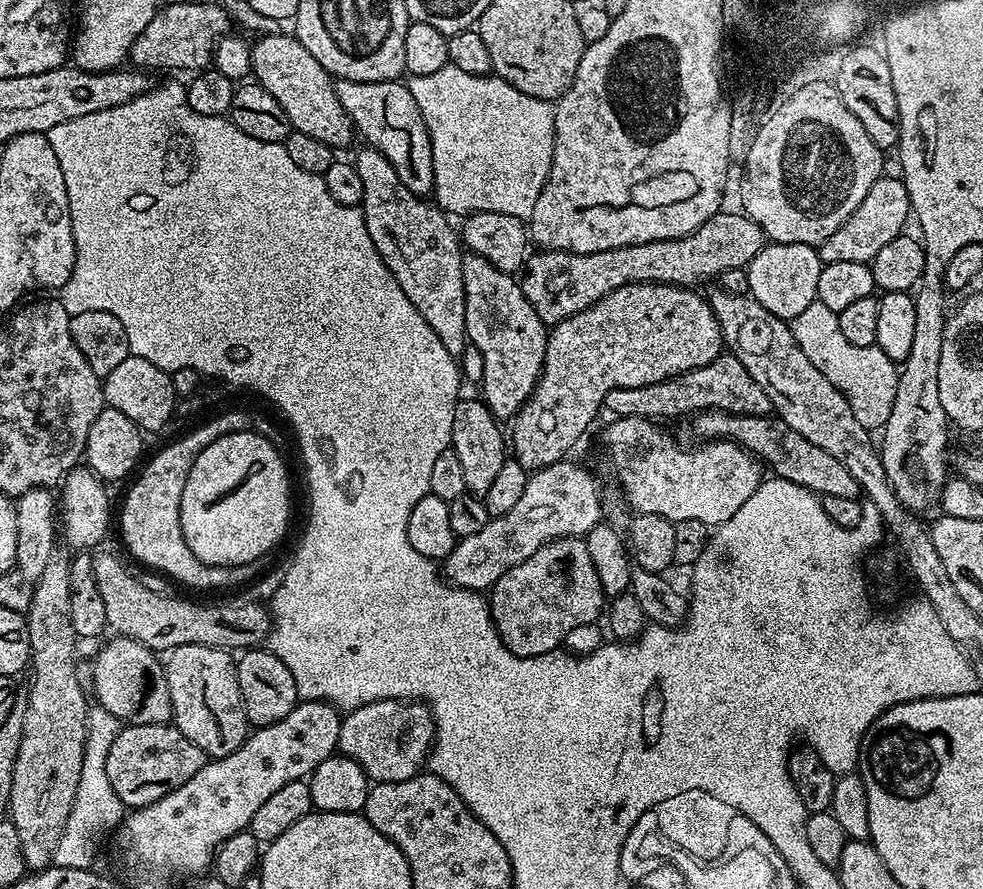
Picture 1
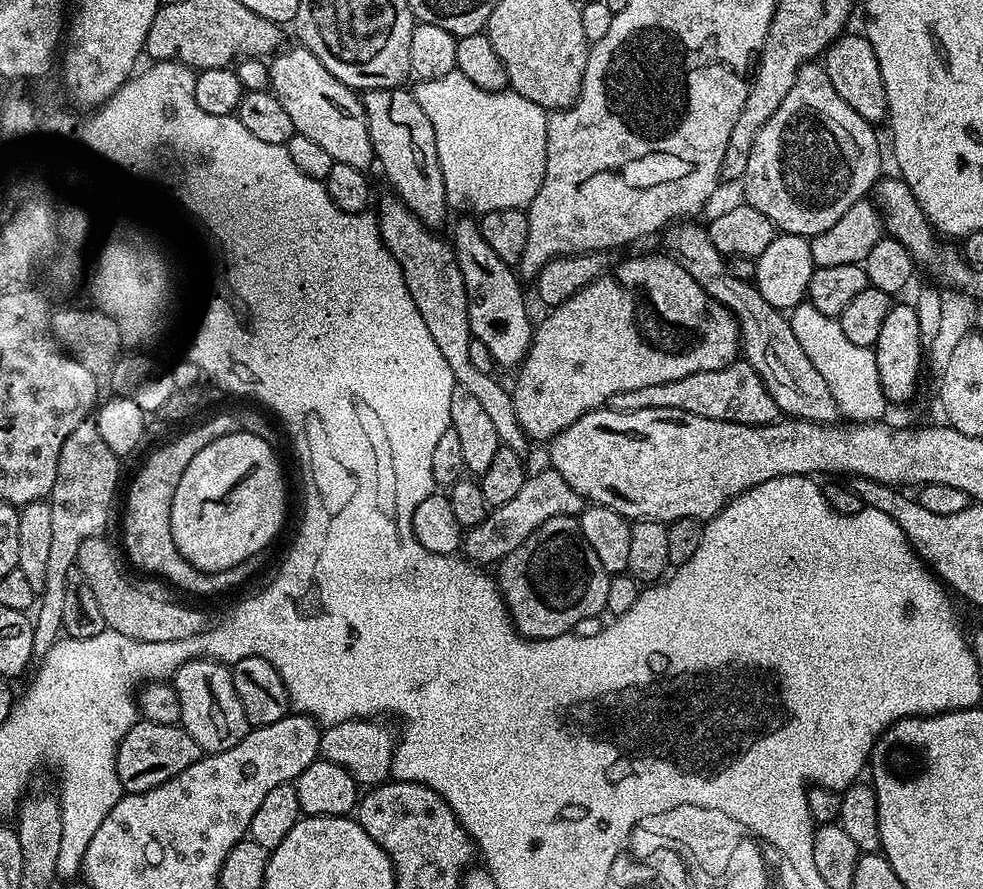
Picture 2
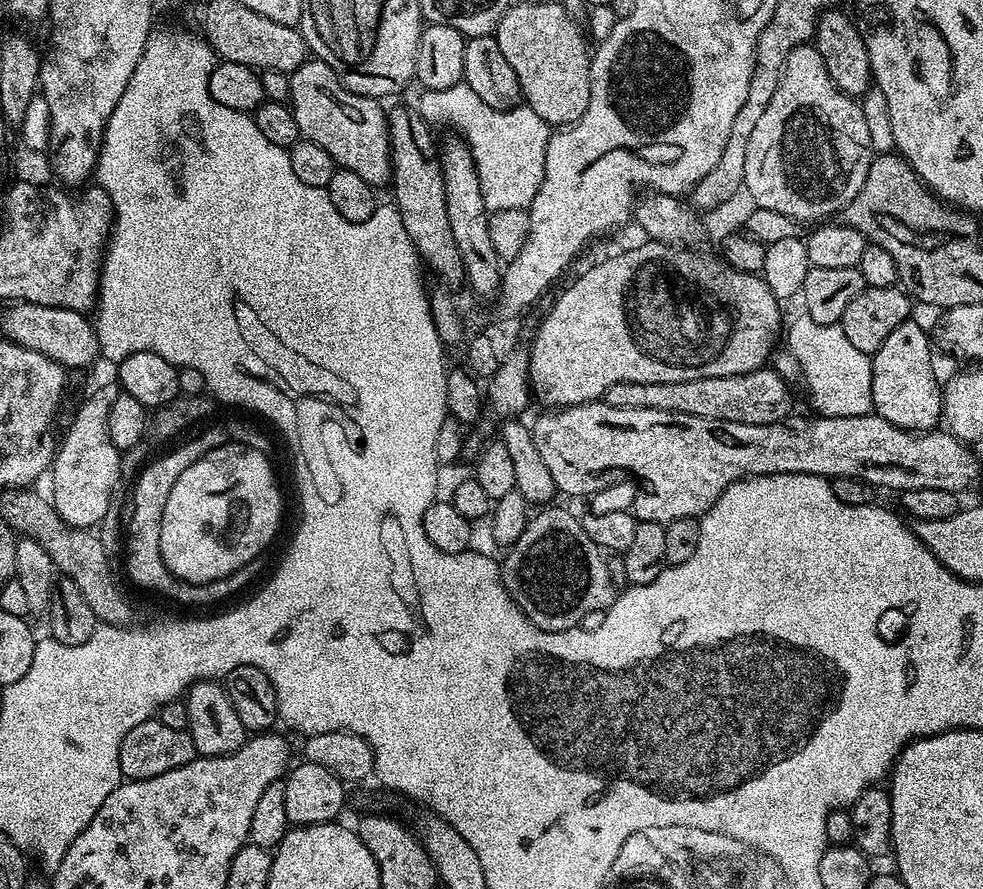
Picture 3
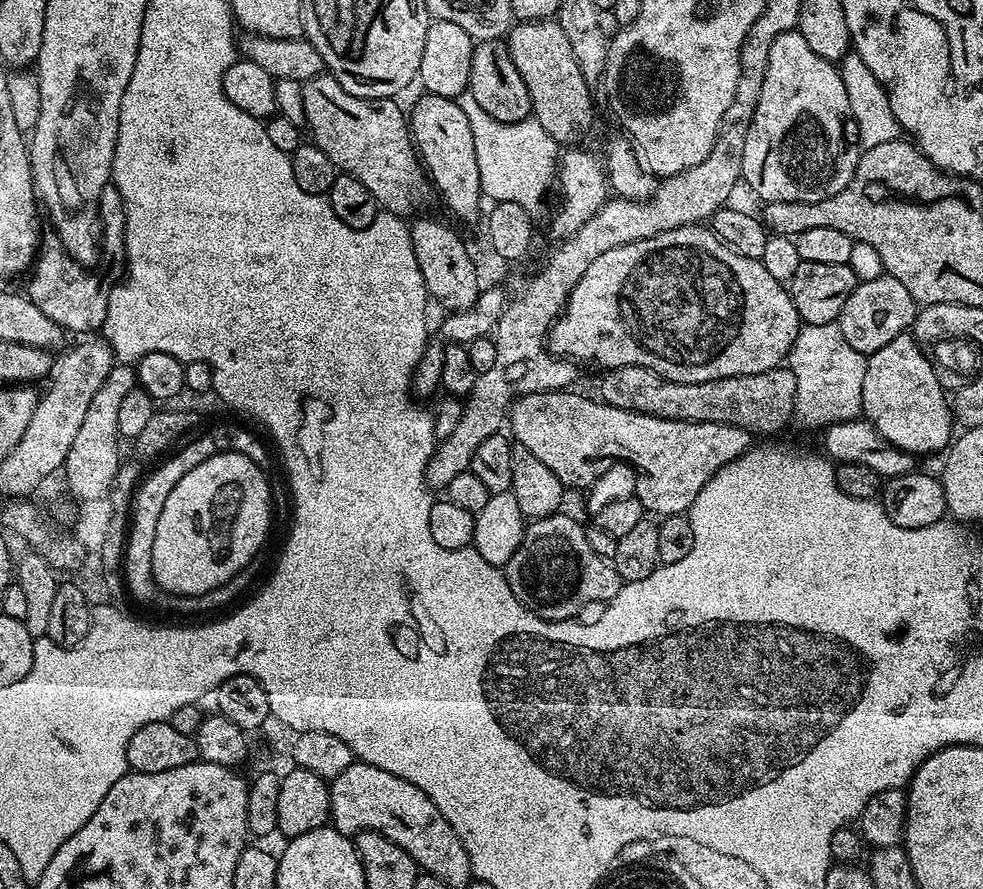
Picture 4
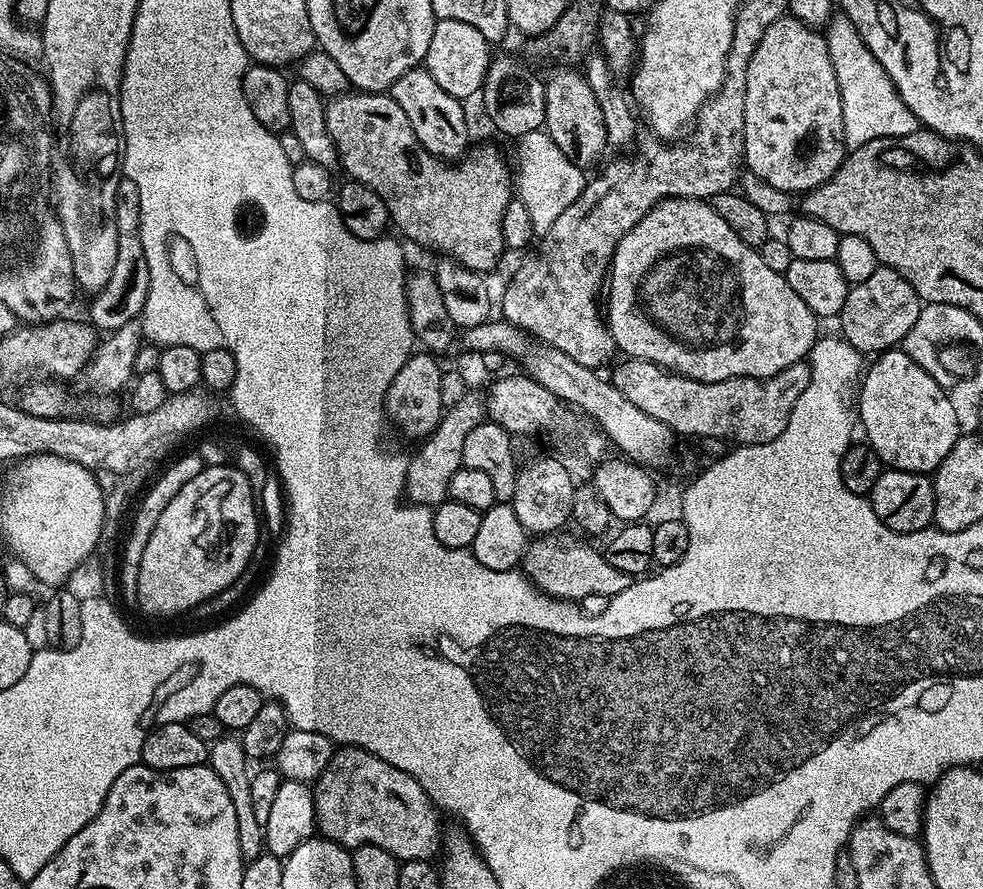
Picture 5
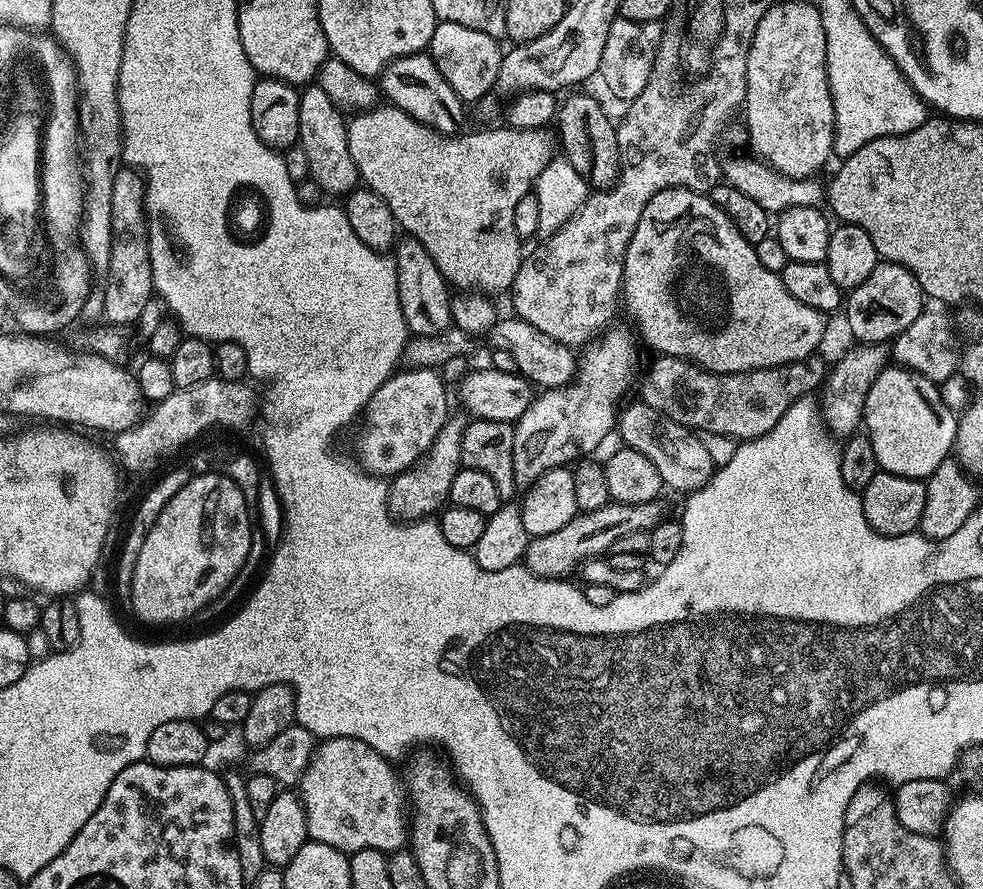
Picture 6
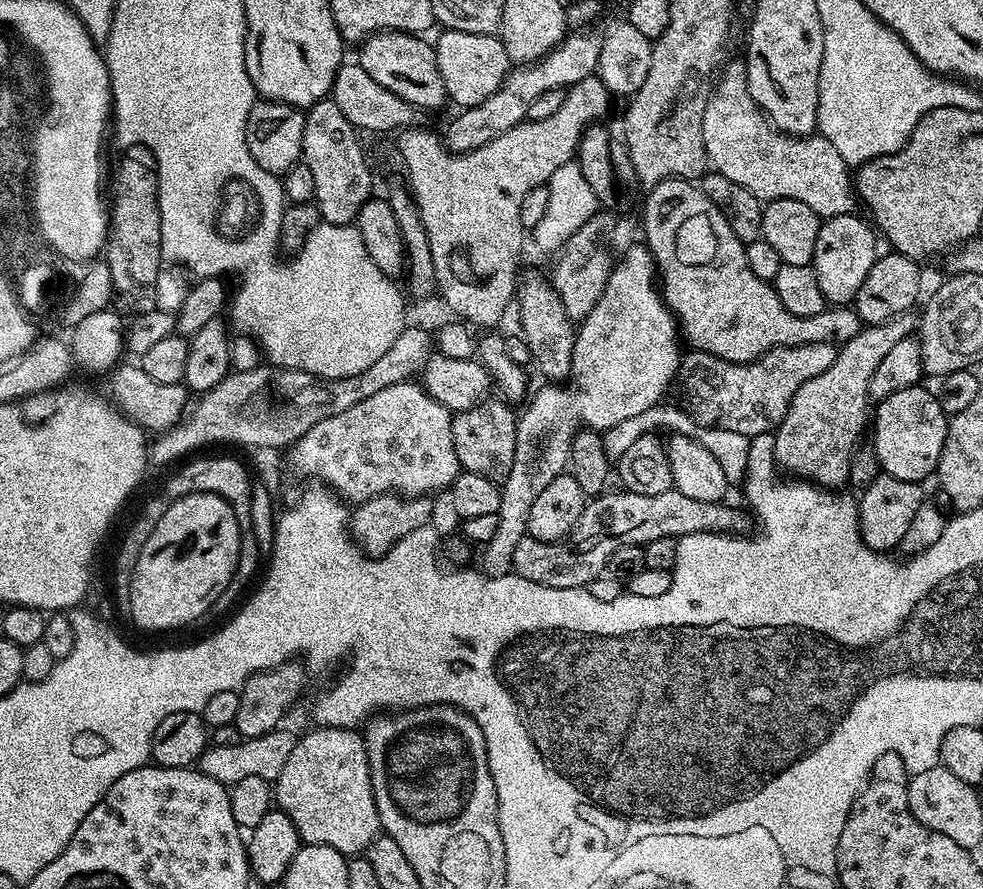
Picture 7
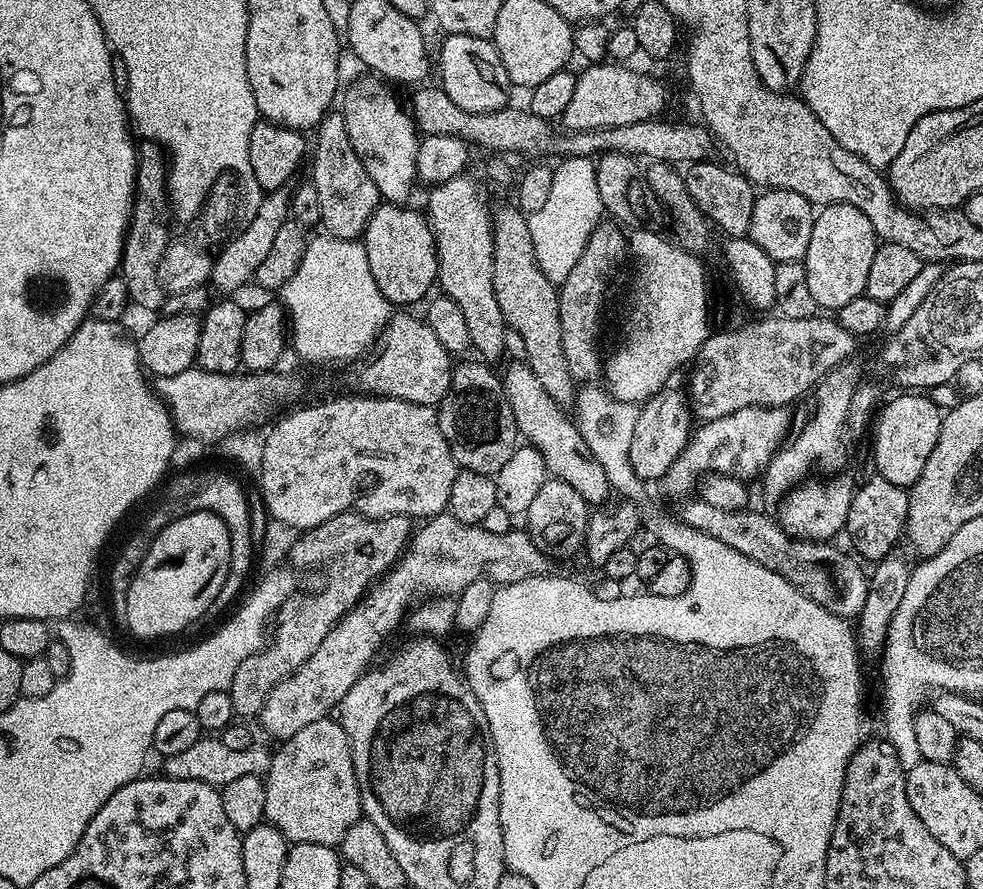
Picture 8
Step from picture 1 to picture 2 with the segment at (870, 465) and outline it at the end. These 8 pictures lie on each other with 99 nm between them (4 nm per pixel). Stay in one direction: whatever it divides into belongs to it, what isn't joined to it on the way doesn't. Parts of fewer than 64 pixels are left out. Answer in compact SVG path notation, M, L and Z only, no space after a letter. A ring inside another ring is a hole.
M731 273L705 278L704 287L711 299L725 305L735 315L739 322L743 357L763 378L781 413L816 423L835 423L840 416L837 400L825 378L818 373L810 358L806 358L791 321L779 309L770 306L751 281L738 279Z

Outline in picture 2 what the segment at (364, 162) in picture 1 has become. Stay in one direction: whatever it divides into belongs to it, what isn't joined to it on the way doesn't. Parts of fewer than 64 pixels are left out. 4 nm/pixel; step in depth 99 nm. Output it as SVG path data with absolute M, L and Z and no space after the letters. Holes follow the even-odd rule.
M388 194L381 202L378 223L380 238L392 257L399 262L404 281L410 290L410 298L414 298L414 306L418 306L418 314L422 314L422 322L426 322L430 329L430 338L434 338L442 358L446 358L457 385L478 398L487 417L494 422L497 438L503 447L521 454L527 453L530 441L516 417L511 391L507 387L504 389L495 380L495 375L479 371L470 362L470 344L474 337L468 317L468 295L451 243L445 237L443 240L436 236L440 234L426 227L395 194Z

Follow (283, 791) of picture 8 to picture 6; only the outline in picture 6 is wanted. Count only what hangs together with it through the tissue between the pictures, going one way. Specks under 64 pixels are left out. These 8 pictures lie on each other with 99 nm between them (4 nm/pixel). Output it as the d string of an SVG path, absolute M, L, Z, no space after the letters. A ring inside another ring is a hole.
M332 736L313 747L312 757L300 778L298 795L306 816L309 841L325 844L334 850L351 854L367 848L379 848L385 854L399 852L406 844L406 814L400 810L402 792L396 789L389 757L366 746L358 738Z

